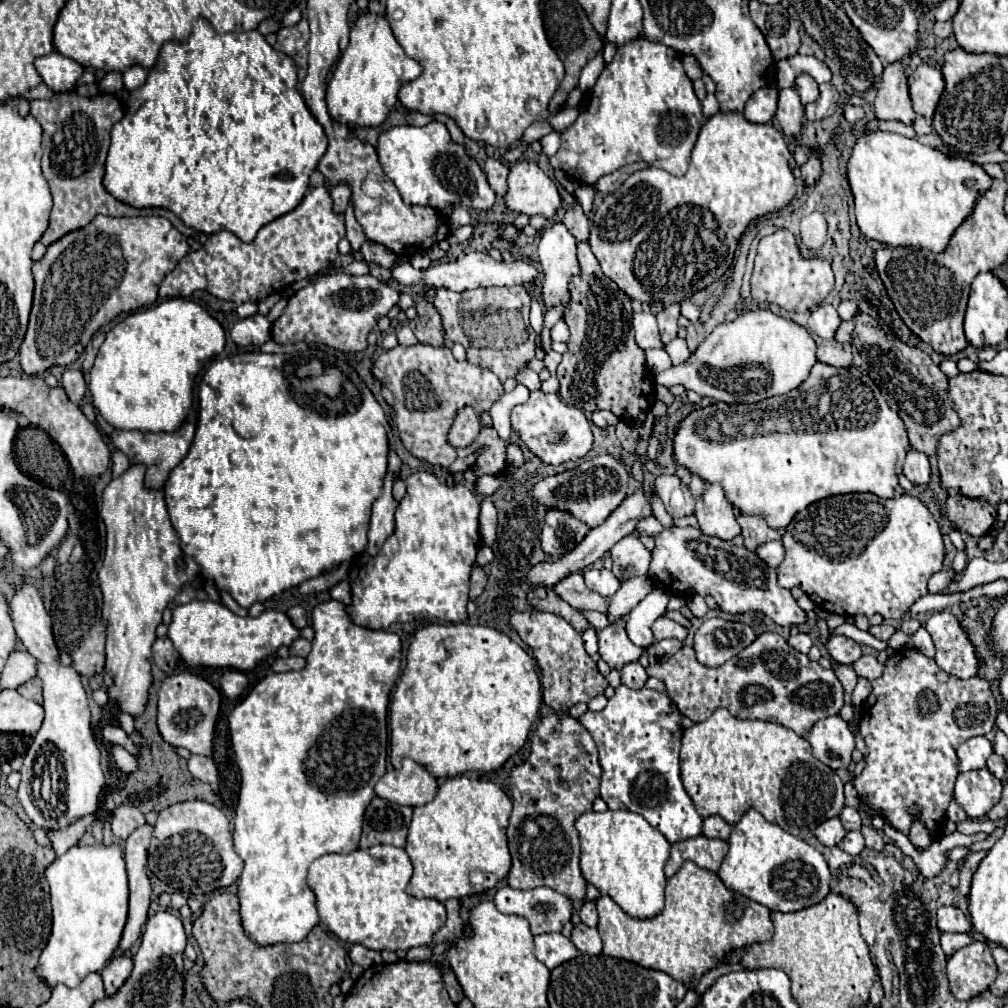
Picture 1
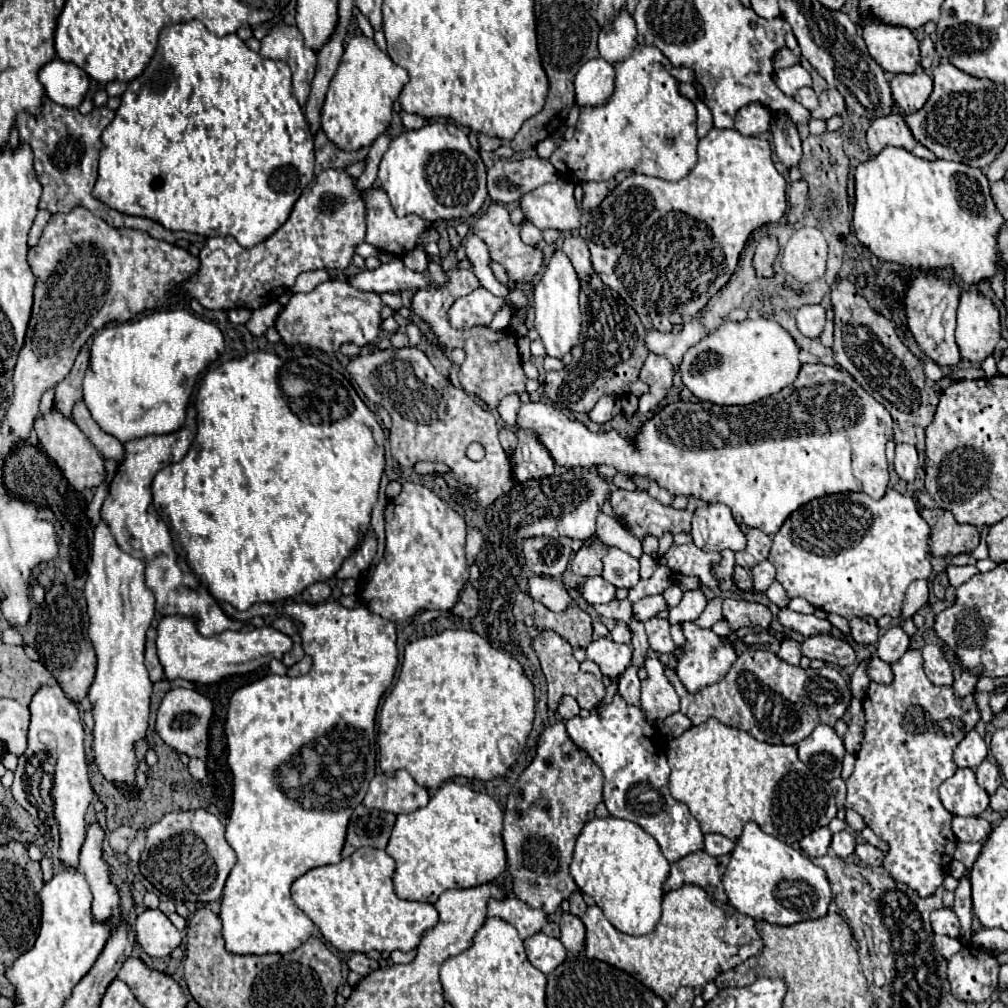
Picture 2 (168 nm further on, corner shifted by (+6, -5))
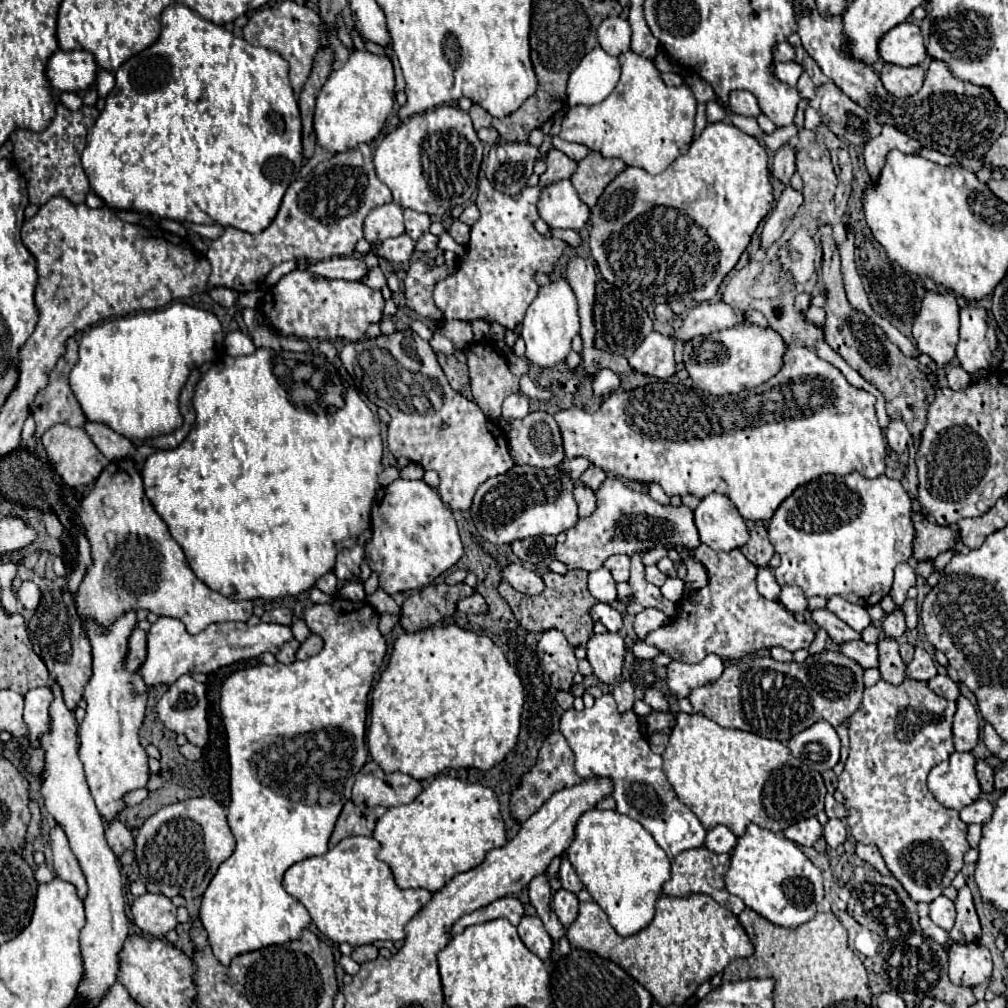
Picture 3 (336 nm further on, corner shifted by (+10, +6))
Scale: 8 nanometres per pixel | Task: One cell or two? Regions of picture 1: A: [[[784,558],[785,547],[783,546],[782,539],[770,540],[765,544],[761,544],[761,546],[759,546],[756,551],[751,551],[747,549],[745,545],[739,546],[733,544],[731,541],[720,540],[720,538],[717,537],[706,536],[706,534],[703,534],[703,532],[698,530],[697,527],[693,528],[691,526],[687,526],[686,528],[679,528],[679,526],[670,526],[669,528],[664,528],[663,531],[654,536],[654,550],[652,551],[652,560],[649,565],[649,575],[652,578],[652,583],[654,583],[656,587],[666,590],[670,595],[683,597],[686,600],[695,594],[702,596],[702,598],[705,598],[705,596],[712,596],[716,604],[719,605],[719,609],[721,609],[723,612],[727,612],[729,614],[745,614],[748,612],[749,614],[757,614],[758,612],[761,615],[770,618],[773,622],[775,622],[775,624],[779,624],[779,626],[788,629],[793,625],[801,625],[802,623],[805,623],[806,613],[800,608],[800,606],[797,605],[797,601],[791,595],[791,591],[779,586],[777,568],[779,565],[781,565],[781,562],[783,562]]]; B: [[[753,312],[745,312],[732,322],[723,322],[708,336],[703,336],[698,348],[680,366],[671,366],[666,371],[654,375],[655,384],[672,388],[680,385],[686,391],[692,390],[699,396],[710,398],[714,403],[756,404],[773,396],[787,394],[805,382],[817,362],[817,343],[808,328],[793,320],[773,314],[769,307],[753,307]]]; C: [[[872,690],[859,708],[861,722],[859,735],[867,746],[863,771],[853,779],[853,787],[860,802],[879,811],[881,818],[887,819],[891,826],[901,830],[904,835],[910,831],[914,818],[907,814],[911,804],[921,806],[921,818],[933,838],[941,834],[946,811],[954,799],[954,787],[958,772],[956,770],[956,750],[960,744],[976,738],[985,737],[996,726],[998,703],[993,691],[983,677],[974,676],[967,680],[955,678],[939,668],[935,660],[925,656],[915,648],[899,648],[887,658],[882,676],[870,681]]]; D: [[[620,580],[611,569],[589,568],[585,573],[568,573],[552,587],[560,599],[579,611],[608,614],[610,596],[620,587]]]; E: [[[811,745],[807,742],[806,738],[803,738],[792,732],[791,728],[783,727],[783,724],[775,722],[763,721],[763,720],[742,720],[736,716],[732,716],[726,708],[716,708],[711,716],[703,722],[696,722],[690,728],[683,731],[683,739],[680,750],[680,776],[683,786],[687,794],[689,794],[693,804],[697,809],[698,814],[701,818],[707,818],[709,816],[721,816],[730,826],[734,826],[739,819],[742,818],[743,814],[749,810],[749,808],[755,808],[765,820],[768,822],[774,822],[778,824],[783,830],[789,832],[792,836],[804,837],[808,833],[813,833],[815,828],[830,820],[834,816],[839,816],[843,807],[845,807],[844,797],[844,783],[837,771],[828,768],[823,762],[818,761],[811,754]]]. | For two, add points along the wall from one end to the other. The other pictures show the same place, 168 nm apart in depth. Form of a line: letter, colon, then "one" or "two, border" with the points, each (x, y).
A: two, border (756, 551), (755, 553), (760, 559), (776, 569)
B: one
C: one
D: two, border (583, 574), (584, 583), (591, 590), (609, 599)
E: one

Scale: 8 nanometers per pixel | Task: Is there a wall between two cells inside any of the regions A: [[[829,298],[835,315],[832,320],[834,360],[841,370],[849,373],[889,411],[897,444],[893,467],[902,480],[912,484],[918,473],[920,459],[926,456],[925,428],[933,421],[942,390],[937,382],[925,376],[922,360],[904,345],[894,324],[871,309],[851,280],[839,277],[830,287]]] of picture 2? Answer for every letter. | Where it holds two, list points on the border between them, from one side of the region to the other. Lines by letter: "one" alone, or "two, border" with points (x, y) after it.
A: two, border (896, 443), (905, 442), (911, 444), (916, 449), (919, 460)

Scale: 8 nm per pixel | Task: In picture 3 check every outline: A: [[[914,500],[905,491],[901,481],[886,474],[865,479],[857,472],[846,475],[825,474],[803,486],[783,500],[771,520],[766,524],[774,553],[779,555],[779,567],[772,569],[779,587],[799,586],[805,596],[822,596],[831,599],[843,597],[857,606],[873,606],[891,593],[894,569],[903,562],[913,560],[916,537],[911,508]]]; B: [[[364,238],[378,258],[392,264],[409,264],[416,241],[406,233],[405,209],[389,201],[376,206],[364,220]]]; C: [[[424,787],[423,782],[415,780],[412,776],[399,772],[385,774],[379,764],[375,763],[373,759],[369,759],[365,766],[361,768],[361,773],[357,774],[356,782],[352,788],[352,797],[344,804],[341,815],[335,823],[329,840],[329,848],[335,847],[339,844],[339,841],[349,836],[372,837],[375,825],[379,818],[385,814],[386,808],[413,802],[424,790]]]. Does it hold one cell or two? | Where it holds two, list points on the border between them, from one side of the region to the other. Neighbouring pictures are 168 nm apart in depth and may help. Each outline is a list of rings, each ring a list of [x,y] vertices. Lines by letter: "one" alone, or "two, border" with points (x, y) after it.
A: one
B: two, border (405, 233), (389, 237), (372, 245)
C: two, border (350, 800), (355, 803), (365, 803), (368, 805), (380, 804), (385, 809)

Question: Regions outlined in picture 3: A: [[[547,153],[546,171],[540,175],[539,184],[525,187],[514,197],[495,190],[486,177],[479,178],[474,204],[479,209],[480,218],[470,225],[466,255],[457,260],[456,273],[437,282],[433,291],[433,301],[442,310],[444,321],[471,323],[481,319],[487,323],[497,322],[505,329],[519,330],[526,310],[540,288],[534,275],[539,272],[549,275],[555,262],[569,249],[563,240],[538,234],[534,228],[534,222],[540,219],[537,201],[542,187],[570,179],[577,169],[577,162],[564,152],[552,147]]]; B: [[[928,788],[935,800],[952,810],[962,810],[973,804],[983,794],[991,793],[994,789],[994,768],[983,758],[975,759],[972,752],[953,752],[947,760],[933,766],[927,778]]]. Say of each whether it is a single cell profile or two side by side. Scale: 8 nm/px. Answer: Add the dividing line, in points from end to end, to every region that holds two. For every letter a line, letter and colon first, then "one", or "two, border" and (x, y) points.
A: one
B: two, border (976, 759), (975, 775), (983, 793)

